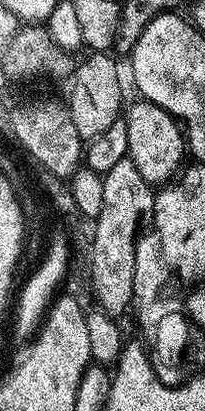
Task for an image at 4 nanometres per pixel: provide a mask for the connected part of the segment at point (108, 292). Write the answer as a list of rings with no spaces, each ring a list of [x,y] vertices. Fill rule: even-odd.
[[[127,158],[117,162],[110,171],[103,173],[102,214],[94,222],[92,253],[88,266],[92,270],[92,292],[96,295],[99,311],[113,318],[120,318],[124,311],[133,307],[134,252],[136,240],[142,235],[144,219],[149,219],[154,210],[153,185],[138,174],[134,162]]]

